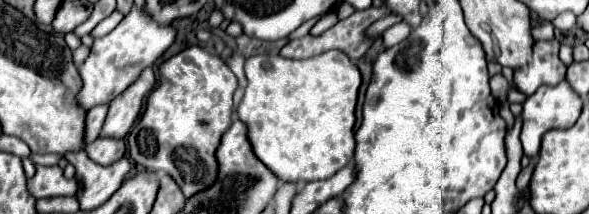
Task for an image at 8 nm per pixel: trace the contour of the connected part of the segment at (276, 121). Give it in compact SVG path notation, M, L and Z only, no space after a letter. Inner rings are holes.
M343 51L291 61L279 55L255 55L245 61L247 89L239 103L239 119L249 127L255 155L283 183L311 183L333 177L355 155L355 105L361 87L357 65Z

